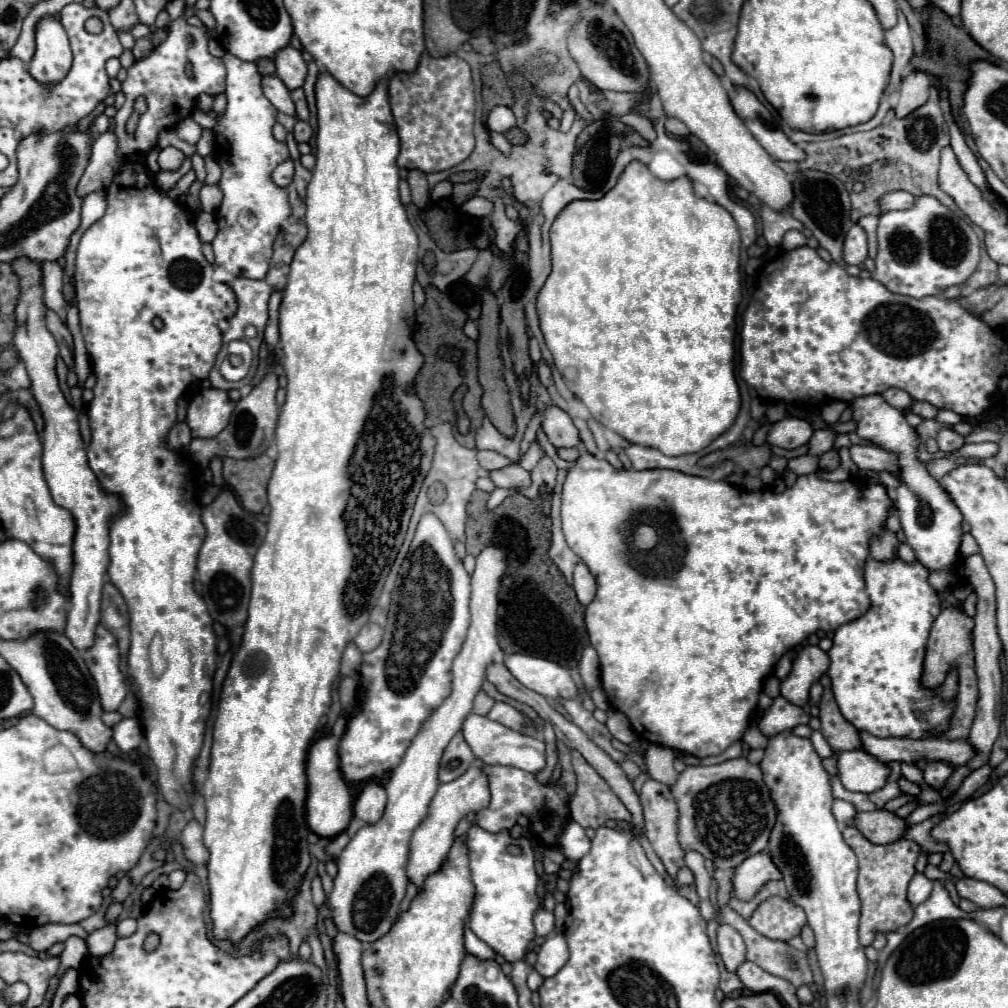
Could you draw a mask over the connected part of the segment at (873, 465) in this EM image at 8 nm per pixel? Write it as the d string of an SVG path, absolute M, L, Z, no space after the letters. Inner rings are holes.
M850 446L850 456L860 470L868 472L898 472L898 454L888 452L880 446Z

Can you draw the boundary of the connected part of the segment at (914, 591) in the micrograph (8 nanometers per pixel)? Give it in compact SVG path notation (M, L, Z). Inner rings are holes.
M900 558L866 562L866 592L872 600L870 610L840 626L828 652L832 692L840 712L860 732L878 738L910 736L924 738L926 728L946 728L950 708L938 700L926 700L918 688L926 640L940 608L936 590L928 584L928 570L922 564L906 564ZM922 712L922 716L918 716Z

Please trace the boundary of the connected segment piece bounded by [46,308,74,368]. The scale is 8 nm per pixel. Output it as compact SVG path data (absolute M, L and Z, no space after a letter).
M46 308L46 328L52 332L52 336L56 338L58 342L58 348L60 348L60 356L64 358L64 362L72 368L74 366L74 342L72 342L72 334L70 330L66 328L66 324L58 318L58 314L50 308Z

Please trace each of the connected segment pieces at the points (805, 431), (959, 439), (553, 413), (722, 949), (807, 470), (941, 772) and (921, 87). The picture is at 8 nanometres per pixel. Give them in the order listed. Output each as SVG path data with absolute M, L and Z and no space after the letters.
M784 418L776 422L768 434L768 444L780 446L784 450L794 450L812 438L812 426L802 418Z
M944 426L944 428L940 428L940 432L936 436L936 442L938 442L942 452L952 452L952 450L956 450L964 444L964 436L958 434L954 428Z
M548 406L542 412L542 428L556 448L570 448L580 444L578 428L572 424L572 418L558 406Z
M720 924L718 926L718 934L716 934L716 942L718 942L718 954L722 956L726 968L730 972L734 972L738 968L738 964L742 964L744 956L742 956L742 948L744 940L742 936L728 924Z
M804 454L804 456L792 458L792 460L788 462L788 468L790 468L792 472L796 472L798 476L802 476L802 474L812 474L812 472L818 470L818 460L820 460L818 456Z
M916 762L924 770L924 782L932 788L942 788L942 784L950 778L952 768L944 762Z
M912 70L900 86L900 102L894 108L896 116L908 116L914 108L920 108L930 94L930 76L920 70Z

